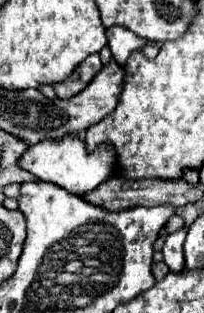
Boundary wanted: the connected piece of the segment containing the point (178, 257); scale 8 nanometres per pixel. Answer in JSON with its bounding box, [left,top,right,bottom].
[162,228,188,272]

